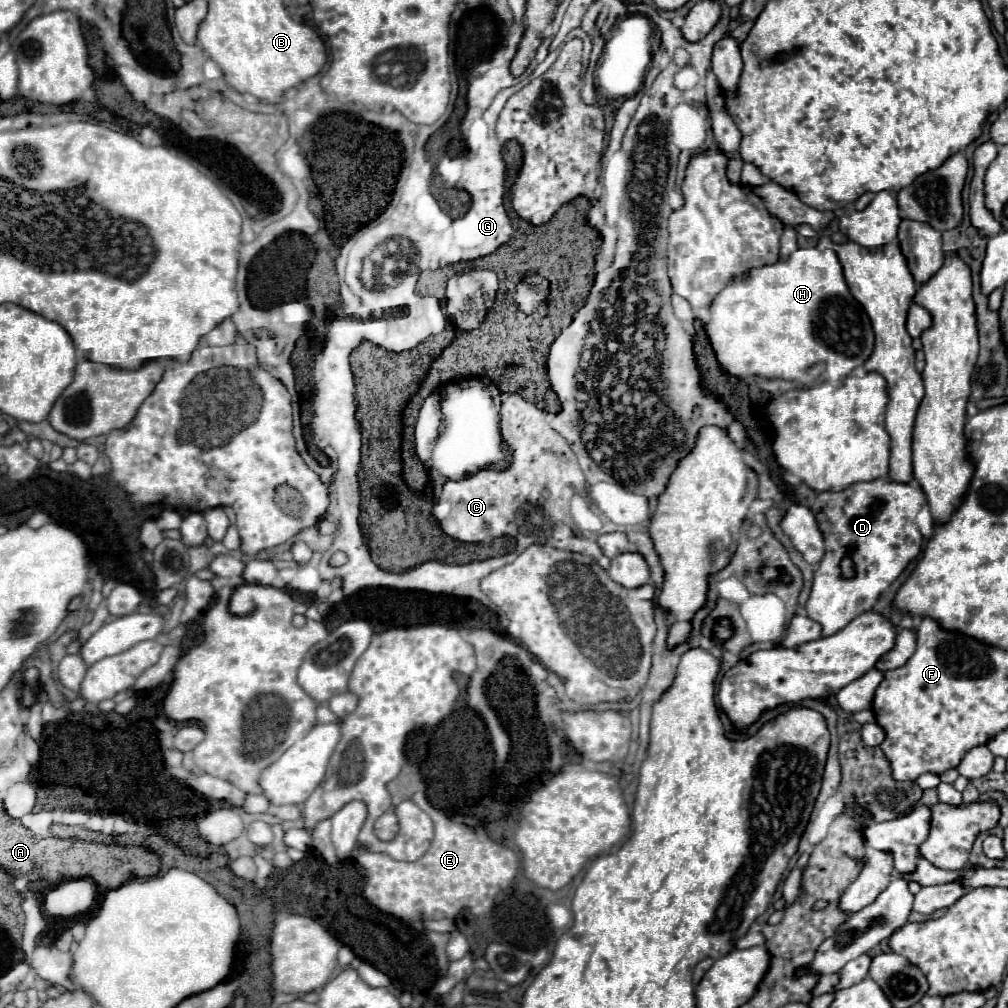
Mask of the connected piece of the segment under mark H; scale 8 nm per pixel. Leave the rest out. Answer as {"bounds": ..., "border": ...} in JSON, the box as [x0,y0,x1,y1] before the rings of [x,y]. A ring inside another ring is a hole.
{"bounds":[705,248,873,386],"border":[[[797,248],[787,260],[779,260],[771,266],[763,266],[763,268],[755,268],[749,272],[749,276],[745,280],[741,278],[731,278],[731,282],[717,294],[717,298],[711,304],[711,322],[705,326],[711,346],[717,354],[719,364],[733,376],[745,378],[749,380],[751,376],[767,376],[767,378],[783,378],[783,380],[791,380],[797,384],[807,384],[807,386],[817,386],[825,380],[837,380],[837,378],[845,378],[851,374],[853,368],[863,366],[865,360],[871,356],[873,352],[873,330],[871,330],[871,322],[869,316],[865,314],[863,306],[851,296],[845,278],[843,278],[843,270],[841,264],[837,260],[837,254],[833,250],[817,250],[817,248]]]}

